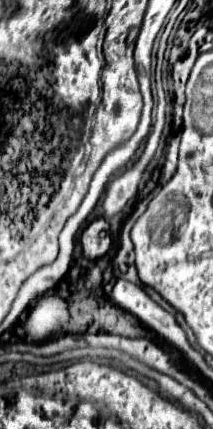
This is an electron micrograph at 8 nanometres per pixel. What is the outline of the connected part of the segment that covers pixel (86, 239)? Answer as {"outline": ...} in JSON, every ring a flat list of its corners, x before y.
{"outline":[[99,217,95,221,91,221,83,233,81,233,81,249,83,249,83,257,89,261,95,261,99,257,103,257,109,247,111,247,111,237,109,237,109,223]]}

